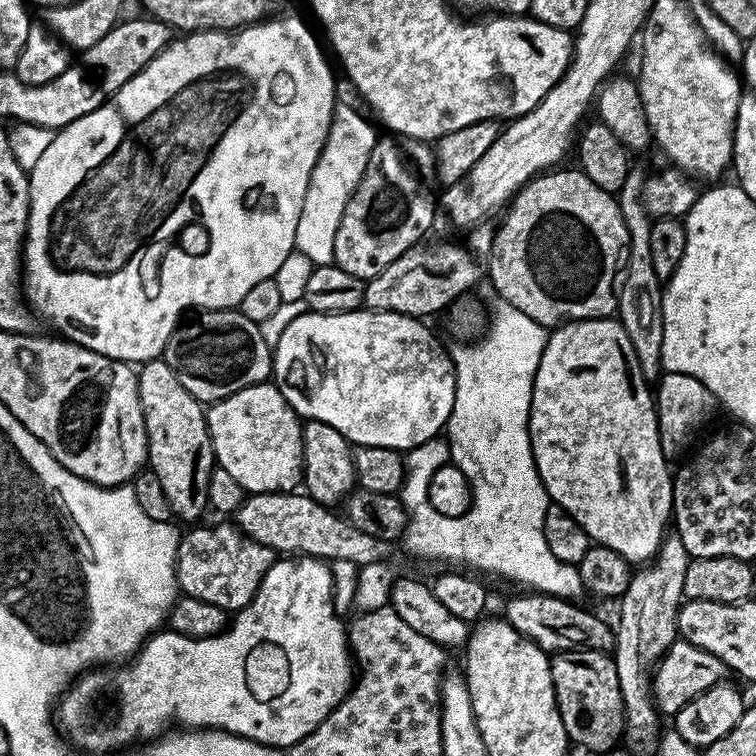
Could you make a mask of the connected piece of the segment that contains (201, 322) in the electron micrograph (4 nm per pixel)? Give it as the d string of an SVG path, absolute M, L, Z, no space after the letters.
M198 312L189 316L174 346L170 346L162 357L176 372L178 382L194 394L201 402L215 402L243 388L263 384L272 376L272 351L262 340L257 325L247 315L231 312Z

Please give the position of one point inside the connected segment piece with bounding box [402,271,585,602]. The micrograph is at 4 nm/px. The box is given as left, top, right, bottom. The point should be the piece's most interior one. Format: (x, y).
(494, 347)

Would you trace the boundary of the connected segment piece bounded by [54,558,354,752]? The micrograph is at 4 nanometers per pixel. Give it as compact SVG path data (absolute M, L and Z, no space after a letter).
M280 558L266 570L254 598L239 612L231 617L230 626L214 636L183 636L180 632L160 630L148 637L148 641L140 647L140 651L131 657L130 662L121 663L116 667L97 666L72 681L70 687L58 701L54 712L54 724L61 737L73 749L81 748L84 752L116 752L127 744L148 742L159 737L164 728L173 720L176 726L187 726L192 730L219 730L265 744L271 748L287 750L306 738L339 706L354 683L354 660L350 655L345 621L336 617L336 608L332 605L332 596L328 591L332 584L328 580L315 580L312 576L324 576L329 565L319 558Z

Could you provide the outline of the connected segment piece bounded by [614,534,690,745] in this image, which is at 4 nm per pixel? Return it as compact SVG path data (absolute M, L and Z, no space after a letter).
M675 534L665 535L655 556L633 571L628 588L618 600L620 621L614 624L614 659L624 703L626 740L632 744L653 745L658 738L658 709L652 694L650 673L678 638L676 614L685 599L684 579L689 559L682 538Z

